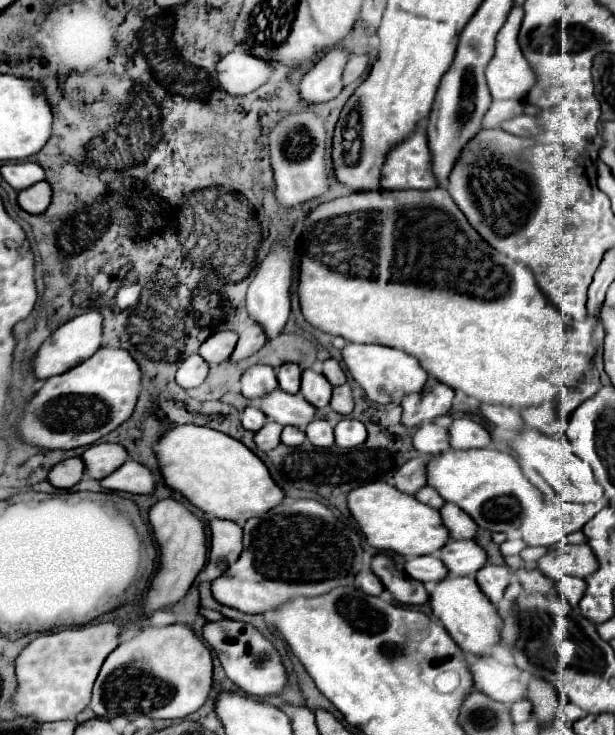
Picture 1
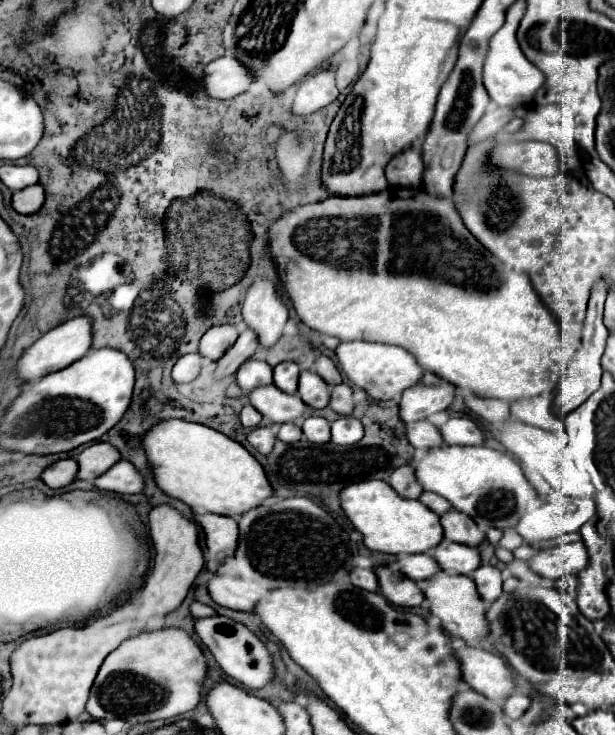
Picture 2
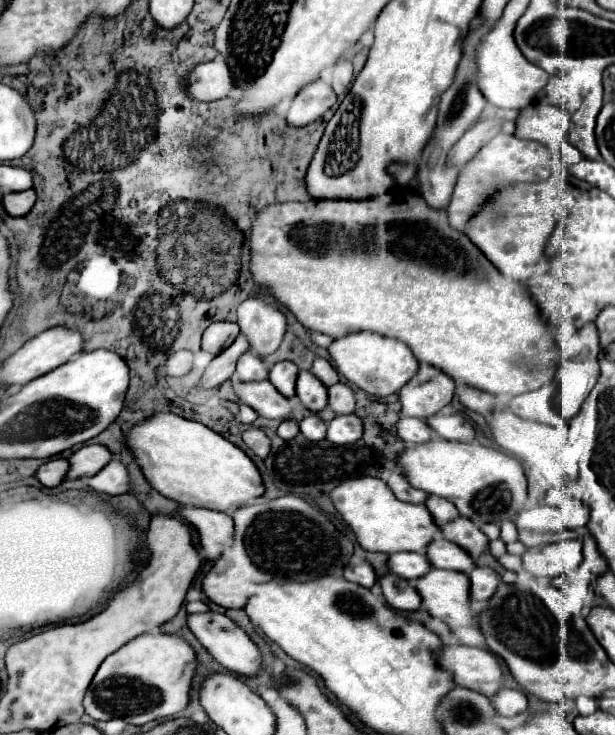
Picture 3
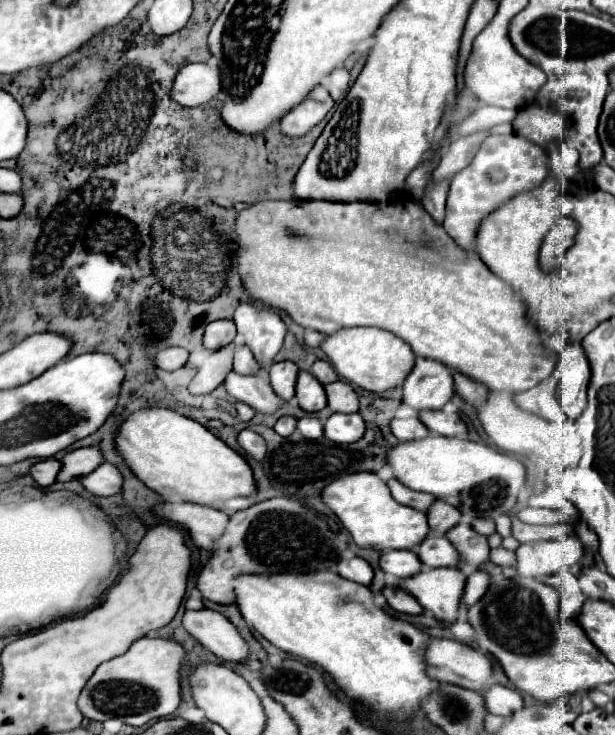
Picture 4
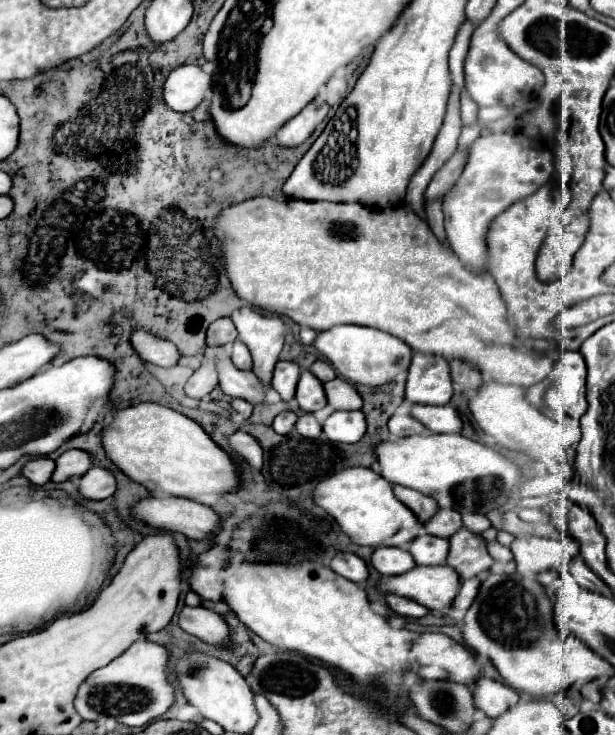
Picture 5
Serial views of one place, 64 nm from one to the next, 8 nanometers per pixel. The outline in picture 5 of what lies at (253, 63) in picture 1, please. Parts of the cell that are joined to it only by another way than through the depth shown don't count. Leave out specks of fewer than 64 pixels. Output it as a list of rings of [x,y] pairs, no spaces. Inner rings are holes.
[[[178,66],[168,74],[162,86],[162,100],[174,112],[190,112],[208,96],[208,92],[208,72],[200,66]]]

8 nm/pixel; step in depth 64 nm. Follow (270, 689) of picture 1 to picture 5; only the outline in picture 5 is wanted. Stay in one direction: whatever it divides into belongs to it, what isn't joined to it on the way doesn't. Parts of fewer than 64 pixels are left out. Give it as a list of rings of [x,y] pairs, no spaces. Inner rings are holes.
[[[184,606],[178,614],[178,626],[192,634],[198,636],[200,640],[214,644],[214,646],[224,646],[228,648],[230,642],[230,630],[228,624],[222,620],[222,616],[218,616],[216,612],[204,608],[204,606]]]

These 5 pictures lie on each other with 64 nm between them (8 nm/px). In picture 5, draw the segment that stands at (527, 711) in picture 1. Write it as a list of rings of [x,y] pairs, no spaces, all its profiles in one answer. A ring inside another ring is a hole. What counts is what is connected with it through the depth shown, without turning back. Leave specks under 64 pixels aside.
[[[480,676],[480,680],[476,680],[476,684],[472,686],[472,696],[474,706],[482,710],[488,718],[500,716],[504,710],[518,702],[518,692],[514,688],[484,676]]]

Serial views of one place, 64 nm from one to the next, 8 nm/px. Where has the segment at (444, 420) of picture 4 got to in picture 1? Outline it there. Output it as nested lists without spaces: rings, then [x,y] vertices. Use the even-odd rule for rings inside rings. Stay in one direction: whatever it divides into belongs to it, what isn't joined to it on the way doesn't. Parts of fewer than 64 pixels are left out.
[[[456,418],[448,426],[448,438],[450,438],[450,446],[456,450],[490,446],[490,434],[484,430],[484,426],[472,422],[470,418]]]

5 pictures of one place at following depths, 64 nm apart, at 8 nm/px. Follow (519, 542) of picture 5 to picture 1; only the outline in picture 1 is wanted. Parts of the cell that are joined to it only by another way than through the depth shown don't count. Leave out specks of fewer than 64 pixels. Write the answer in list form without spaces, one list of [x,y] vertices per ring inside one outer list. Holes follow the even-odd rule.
[[[560,544],[536,560],[536,568],[552,580],[562,580],[566,574],[586,578],[598,568],[598,560],[588,544]]]

